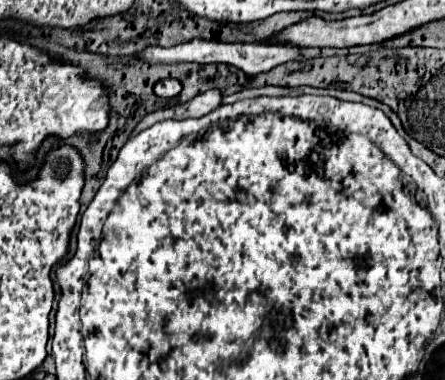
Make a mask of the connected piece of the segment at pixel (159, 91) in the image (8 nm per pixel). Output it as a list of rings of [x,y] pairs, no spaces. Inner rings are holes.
[[[163,79],[161,83],[155,85],[155,95],[157,97],[163,97],[163,99],[171,99],[171,97],[177,97],[181,93],[181,83],[177,79]]]

